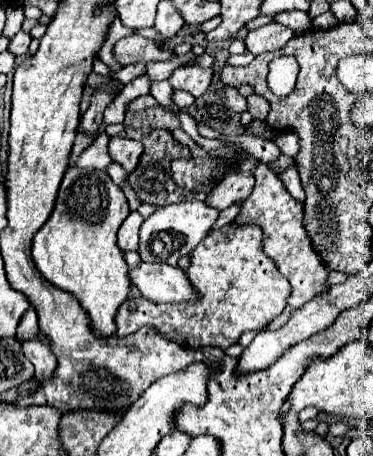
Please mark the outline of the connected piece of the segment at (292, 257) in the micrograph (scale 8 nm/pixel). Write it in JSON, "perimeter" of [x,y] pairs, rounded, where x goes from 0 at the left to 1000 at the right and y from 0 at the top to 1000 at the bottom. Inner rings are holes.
{"perimeter":[[[692,360],[676,373],[676,382],[686,395],[681,417],[649,443],[643,465],[622,491],[627,496],[681,491],[702,500],[702,548],[718,566],[740,575],[745,596],[767,605],[783,632],[767,667],[783,675],[799,675],[799,667],[820,667],[820,658],[836,658],[842,645],[874,636],[879,592],[863,579],[863,570],[853,570],[853,557],[842,553],[842,544],[831,544],[831,522],[820,518],[820,504],[810,500],[810,443],[788,439],[767,421],[745,382],[735,382],[713,360]]]}

